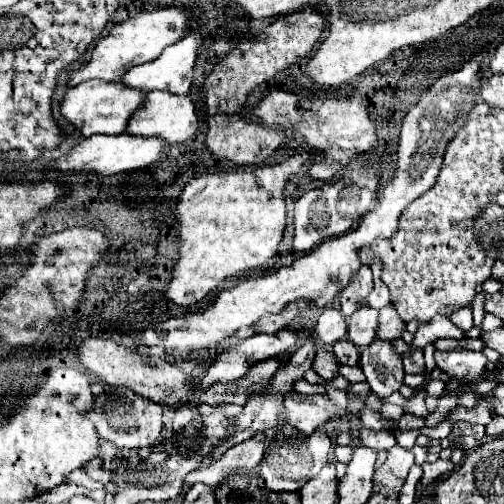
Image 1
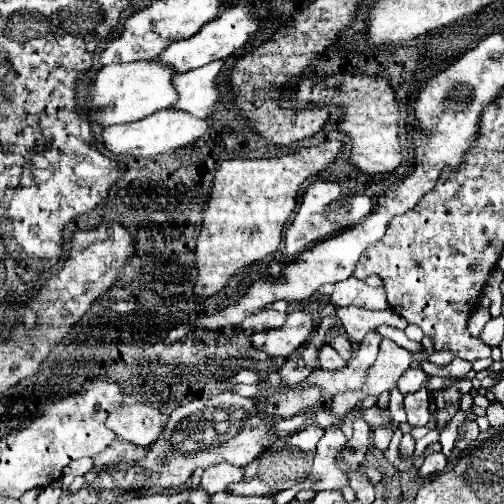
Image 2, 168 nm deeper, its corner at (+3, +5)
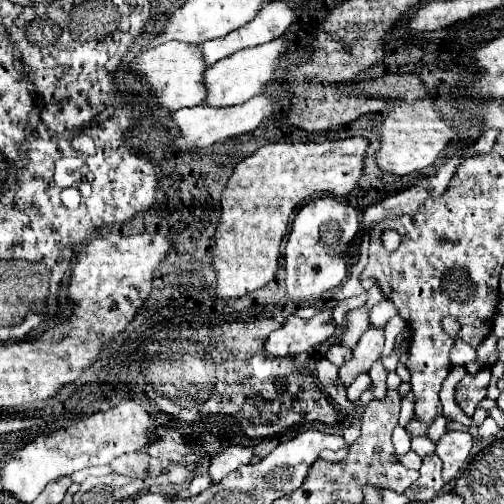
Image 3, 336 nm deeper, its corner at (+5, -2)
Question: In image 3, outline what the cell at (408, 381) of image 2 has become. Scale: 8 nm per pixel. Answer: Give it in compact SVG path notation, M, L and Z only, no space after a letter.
M410 391L405 399L401 401L401 408L399 413L398 424L405 427L411 420L415 418L415 399L414 394Z

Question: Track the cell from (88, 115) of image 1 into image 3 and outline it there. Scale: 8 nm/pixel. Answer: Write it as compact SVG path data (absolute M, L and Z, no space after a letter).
M165 43L135 57L127 69L135 77L151 85L151 91L157 97L159 105L169 111L199 105L205 99L205 87L201 83L201 75L207 67L205 63L201 63L201 57L197 55L197 47L181 47L181 43Z

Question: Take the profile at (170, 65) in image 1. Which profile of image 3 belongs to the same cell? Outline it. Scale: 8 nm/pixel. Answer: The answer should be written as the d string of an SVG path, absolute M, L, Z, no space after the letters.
M271 1L263 9L257 11L257 15L239 27L237 31L231 31L229 35L221 39L213 39L209 43L201 43L201 59L207 67L215 65L217 61L249 47L257 47L263 43L273 41L275 37L283 35L283 31L291 25L293 11L283 1Z

